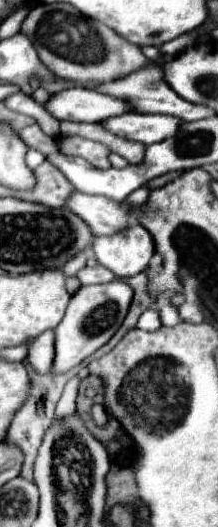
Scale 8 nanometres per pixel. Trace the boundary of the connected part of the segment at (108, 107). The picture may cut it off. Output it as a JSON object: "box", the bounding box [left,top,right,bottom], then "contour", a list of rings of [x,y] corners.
{"box":[43,87,129,123],"contour":[[[83,87],[63,89],[59,93],[53,93],[43,107],[59,121],[85,121],[85,123],[97,123],[107,117],[123,115],[129,111],[129,105],[113,99],[103,93],[93,93]]]}

